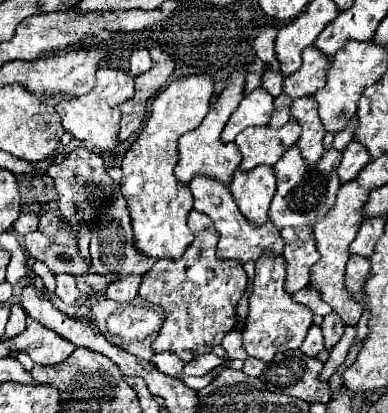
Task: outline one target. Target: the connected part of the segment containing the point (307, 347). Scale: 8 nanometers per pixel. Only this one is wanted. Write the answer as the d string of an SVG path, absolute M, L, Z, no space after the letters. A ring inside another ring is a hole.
M310 326L308 330L308 336L304 338L300 350L308 356L316 356L320 350L324 348L324 340L322 340L322 334L320 334L320 328L318 326Z

